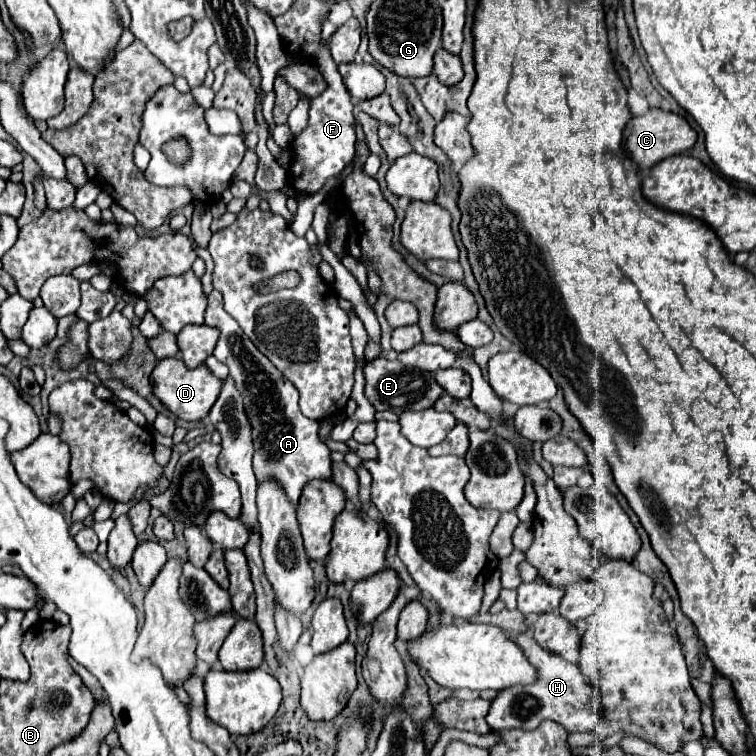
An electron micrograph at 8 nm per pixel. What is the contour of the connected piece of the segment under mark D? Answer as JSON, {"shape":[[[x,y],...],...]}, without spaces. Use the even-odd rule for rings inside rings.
{"shape":[[[178,356],[160,360],[158,366],[154,368],[154,374],[150,376],[150,384],[152,384],[154,394],[160,398],[160,402],[176,418],[186,420],[186,422],[206,418],[210,408],[214,406],[218,394],[220,394],[220,388],[222,388],[222,380],[218,380],[206,366],[198,366],[194,370],[190,370],[190,368],[186,368],[182,358],[178,358]]]}

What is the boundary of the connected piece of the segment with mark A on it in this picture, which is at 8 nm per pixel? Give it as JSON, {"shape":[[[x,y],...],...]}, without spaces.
{"shape":[[[213,290],[207,297],[206,324],[222,330],[214,356],[230,368],[230,376],[236,380],[238,390],[244,394],[244,408],[252,422],[254,436],[254,472],[258,480],[276,478],[282,482],[290,502],[298,502],[306,482],[314,478],[330,480],[330,456],[328,446],[318,438],[318,422],[306,418],[298,408],[298,390],[292,382],[282,378],[282,372],[258,352],[252,340],[242,332],[238,322],[224,310],[222,294]]]}

